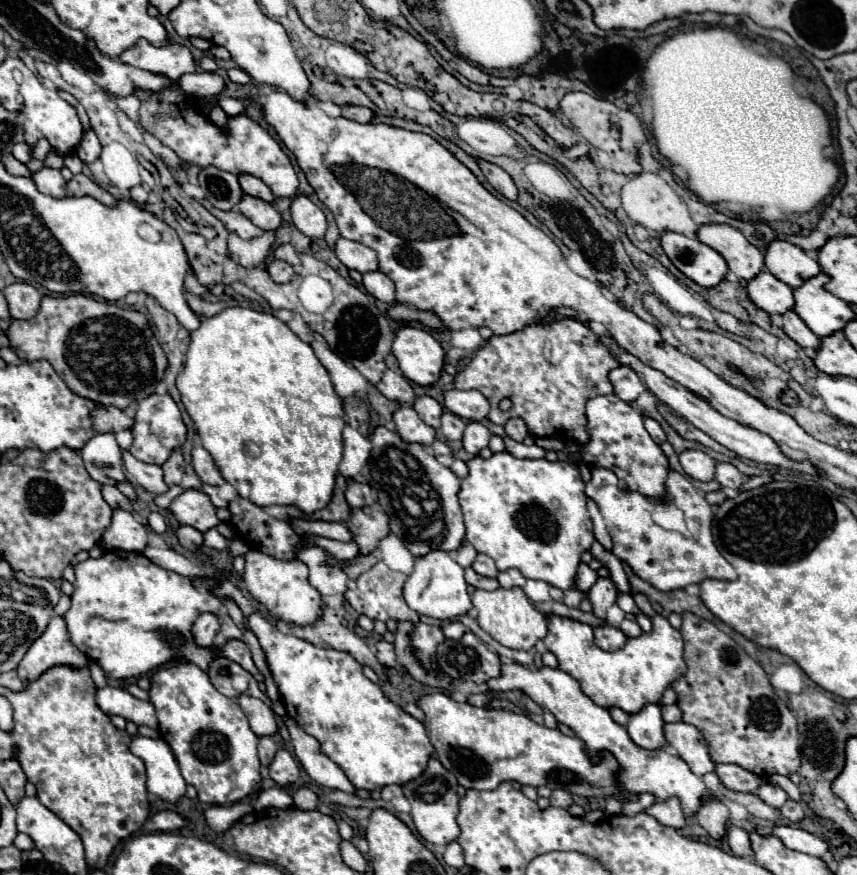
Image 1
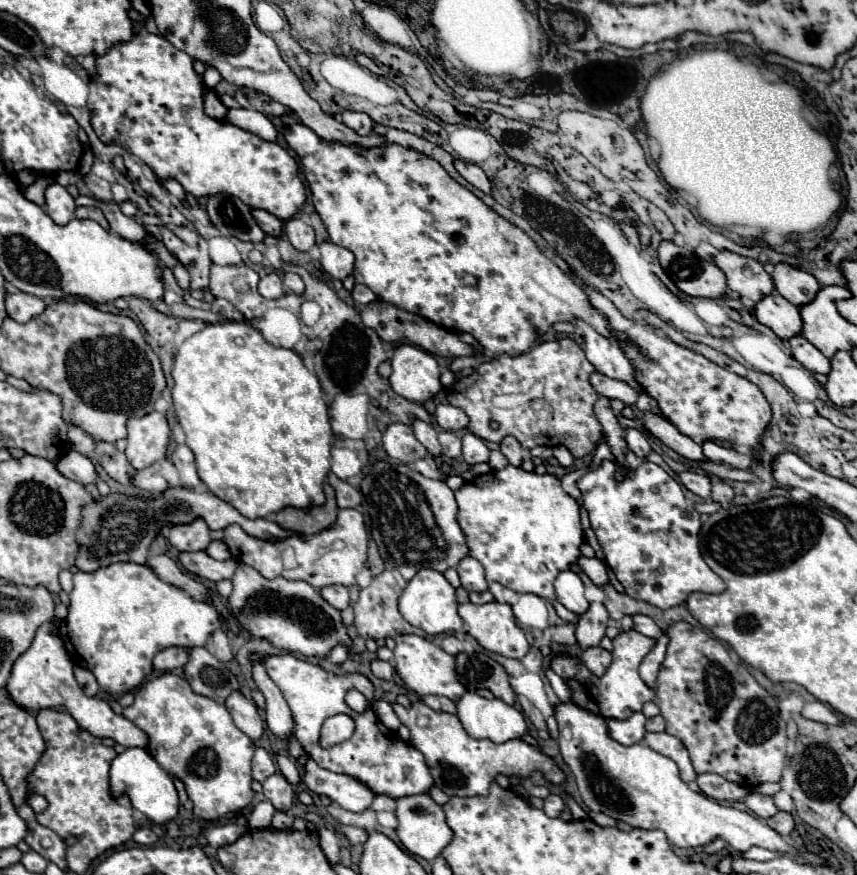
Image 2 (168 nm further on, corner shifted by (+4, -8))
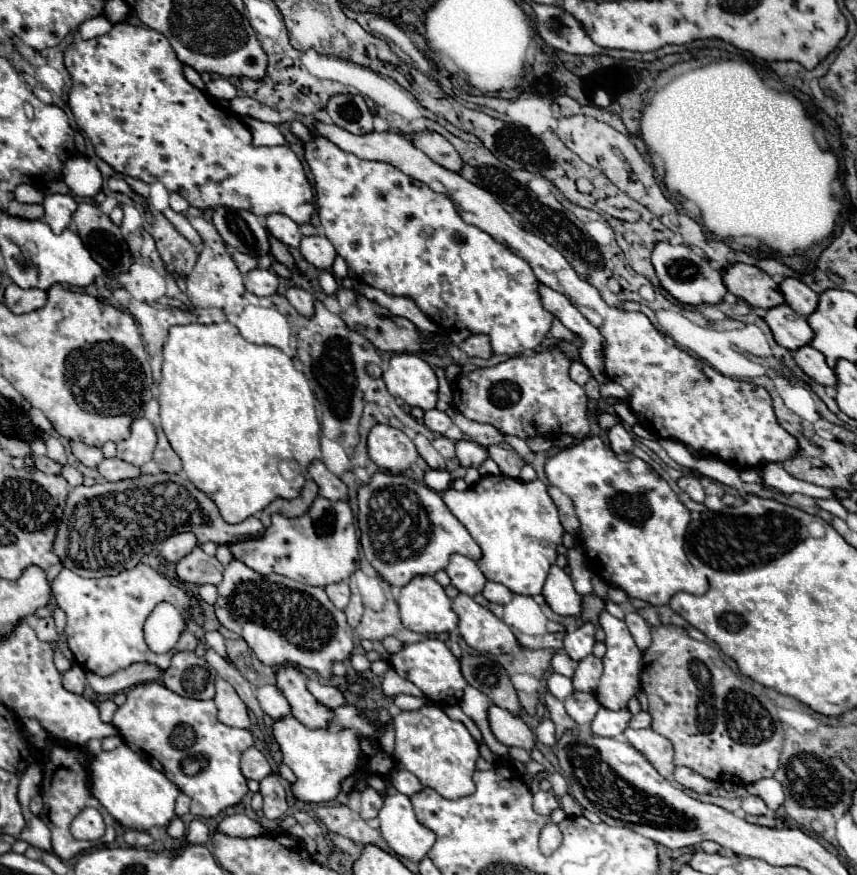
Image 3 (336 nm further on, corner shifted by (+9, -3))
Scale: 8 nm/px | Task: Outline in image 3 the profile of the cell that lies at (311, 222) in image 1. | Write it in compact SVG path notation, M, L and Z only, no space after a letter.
M269 215L265 227L267 227L267 231L273 237L277 237L279 241L283 241L285 245L299 247L303 235L299 231L299 225L293 219L289 219L287 215Z

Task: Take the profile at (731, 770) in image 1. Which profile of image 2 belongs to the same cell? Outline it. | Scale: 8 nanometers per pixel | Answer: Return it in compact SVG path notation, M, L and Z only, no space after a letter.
M698 774L696 784L702 794L714 800L744 800L748 796L748 788L728 782L726 778L718 774Z

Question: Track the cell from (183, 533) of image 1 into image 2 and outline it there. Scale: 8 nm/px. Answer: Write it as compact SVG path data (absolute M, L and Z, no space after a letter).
M182 552L178 556L178 560L190 574L210 580L210 582L230 580L236 570L236 562L232 558L218 562L218 560L210 558L206 552Z

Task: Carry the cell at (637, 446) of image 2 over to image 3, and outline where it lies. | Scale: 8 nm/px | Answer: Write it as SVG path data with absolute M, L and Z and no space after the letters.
M619 423L619 425L613 425L613 427L607 431L607 435L609 435L609 441L611 441L611 449L613 449L617 455L621 455L621 453L631 453L631 451L633 451L635 441L633 441L631 433L629 433L621 423Z

